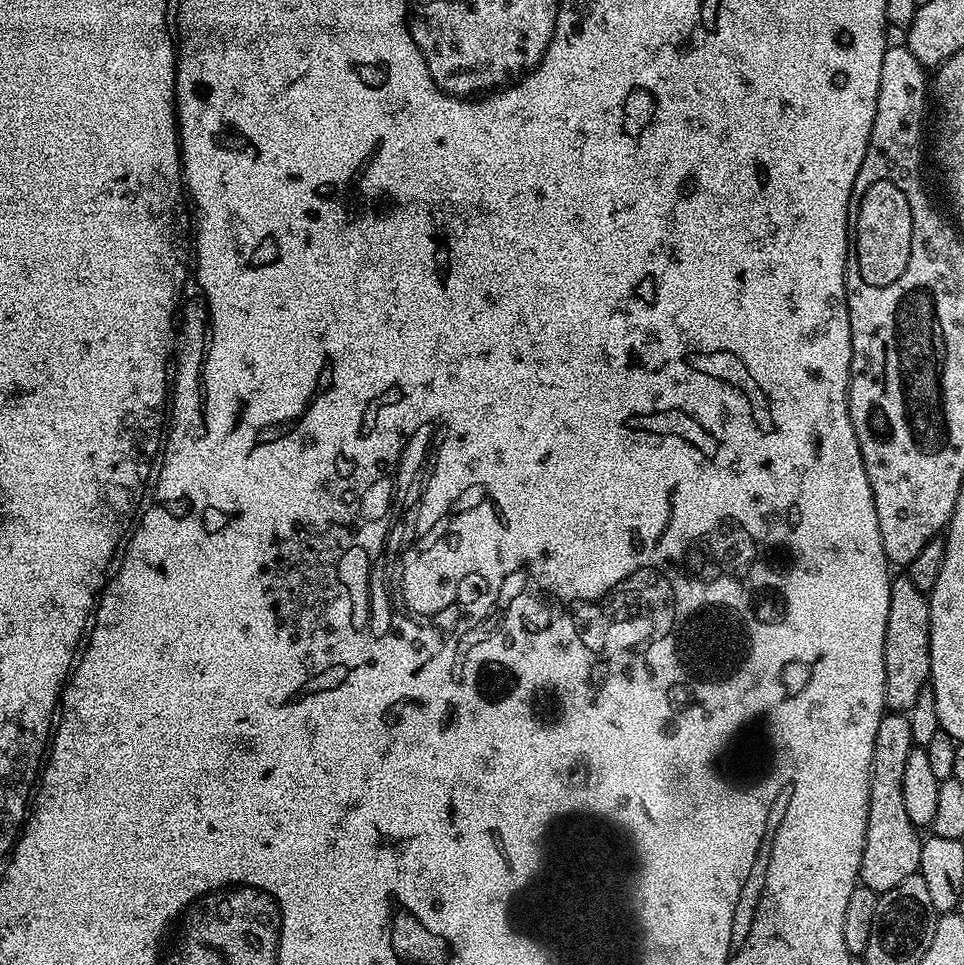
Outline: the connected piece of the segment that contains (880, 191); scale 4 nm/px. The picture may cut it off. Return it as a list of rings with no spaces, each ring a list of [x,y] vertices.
[[[882,178],[870,186],[852,192],[848,203],[848,227],[850,229],[850,251],[856,255],[862,270],[862,282],[888,284],[894,280],[906,264],[910,264],[914,244],[914,210],[904,194],[904,186]]]

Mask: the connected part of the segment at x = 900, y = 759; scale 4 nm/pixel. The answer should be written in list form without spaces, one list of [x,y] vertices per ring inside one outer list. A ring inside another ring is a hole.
[[[889,711],[878,722],[878,734],[874,738],[868,821],[859,878],[859,883],[878,894],[894,890],[898,882],[917,875],[920,870],[922,836],[906,815],[906,805],[902,799],[902,772],[906,770],[906,758],[910,758],[913,747],[909,717],[902,712]]]

